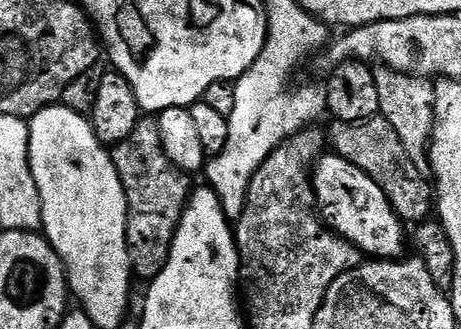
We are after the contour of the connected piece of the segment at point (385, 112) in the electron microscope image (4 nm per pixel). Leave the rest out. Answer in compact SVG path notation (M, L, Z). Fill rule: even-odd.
M382 64L376 65L374 71L379 114L389 120L393 132L397 132L397 140L401 140L409 160L413 160L419 170L426 171L429 166L431 132L435 123L435 82L400 70L390 70Z

